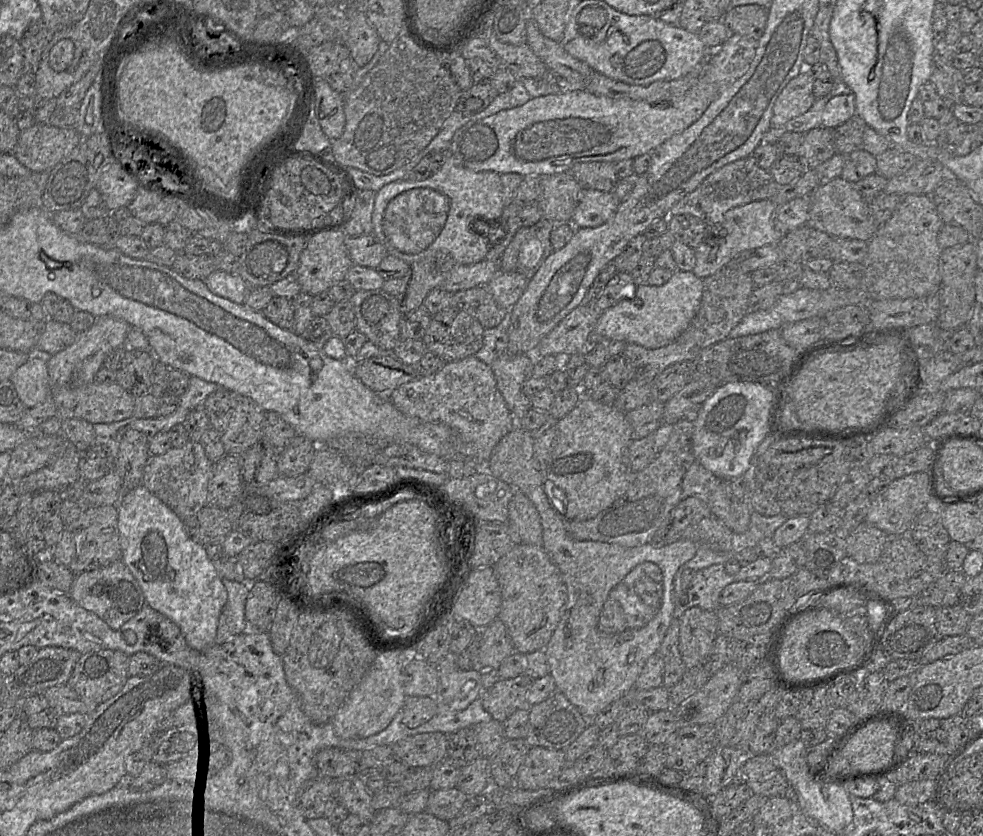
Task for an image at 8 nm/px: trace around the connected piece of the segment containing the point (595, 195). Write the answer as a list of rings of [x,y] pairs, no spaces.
[[[582,189],[571,223],[576,228],[598,227],[616,213],[620,203],[613,192]]]

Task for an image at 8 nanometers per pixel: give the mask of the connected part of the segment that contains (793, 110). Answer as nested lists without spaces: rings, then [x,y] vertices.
[[[804,68],[778,95],[773,106],[771,128],[783,129],[789,120],[807,112],[815,100],[810,68]]]

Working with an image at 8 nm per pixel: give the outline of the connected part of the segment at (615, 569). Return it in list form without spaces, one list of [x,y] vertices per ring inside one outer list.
[[[516,422],[516,426],[493,449],[486,469],[515,491],[525,494],[538,511],[542,547],[567,587],[567,600],[560,621],[543,650],[549,675],[555,681],[556,690],[564,694],[583,716],[592,720],[610,703],[631,693],[649,657],[658,653],[674,618],[674,576],[680,566],[694,557],[698,545],[687,538],[667,545],[647,543],[635,547],[572,538],[566,530],[567,520],[552,508],[544,491],[543,476],[534,458],[534,441],[531,432],[517,426]]]

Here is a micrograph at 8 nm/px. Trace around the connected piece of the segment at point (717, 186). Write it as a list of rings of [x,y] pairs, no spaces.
[[[752,156],[726,164],[707,176],[700,185],[670,209],[669,215],[692,215],[710,227],[721,223],[727,211],[753,201],[773,199],[779,185],[769,170],[761,168]]]

